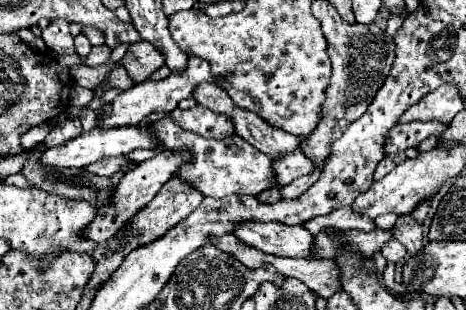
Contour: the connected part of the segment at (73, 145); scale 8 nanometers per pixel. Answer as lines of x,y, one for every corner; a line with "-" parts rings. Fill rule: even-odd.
93,127
89,133
81,133
79,137
75,137
73,141
67,141
65,145
47,149
47,153
43,153
43,157
39,159
43,165
49,167
77,167
83,169
89,163
95,163
99,159
107,159
107,157
115,157
115,155
127,155
135,149
153,149
155,147
155,139
151,139
151,131
141,131
139,127
119,127
119,129
101,129
101,127

